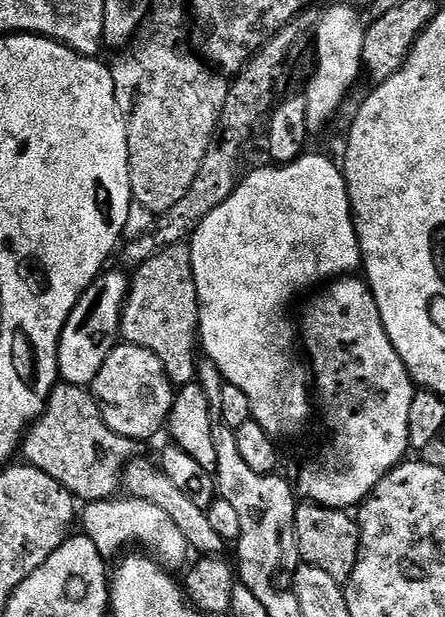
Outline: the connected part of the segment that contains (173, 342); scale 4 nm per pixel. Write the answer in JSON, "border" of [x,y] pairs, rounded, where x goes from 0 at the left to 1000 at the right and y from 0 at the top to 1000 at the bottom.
{"border":[[[420,395],[373,400],[312,431],[303,442],[270,512],[272,548],[290,559],[346,569],[346,575],[364,582],[389,626],[434,622],[445,611],[449,486],[436,459],[429,402]]]}

